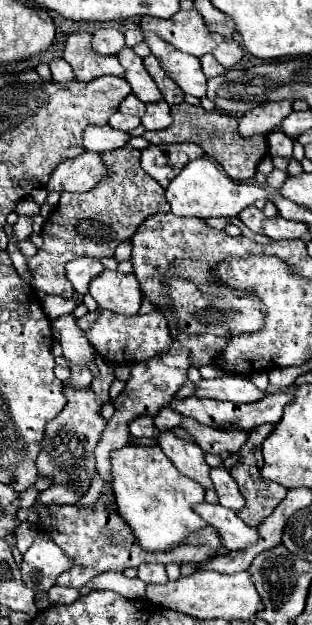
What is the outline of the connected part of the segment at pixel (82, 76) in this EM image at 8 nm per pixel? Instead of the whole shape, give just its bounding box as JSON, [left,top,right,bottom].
[64,33,124,81]

